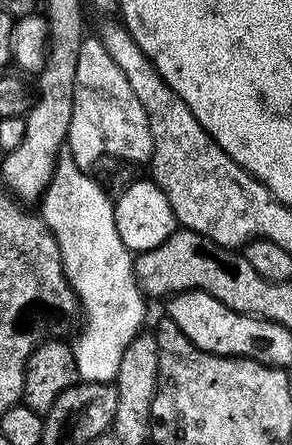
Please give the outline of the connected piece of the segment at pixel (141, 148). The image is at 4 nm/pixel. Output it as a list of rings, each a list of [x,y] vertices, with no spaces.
[[[96,35],[85,36],[78,51],[78,71],[74,71],[74,115],[70,115],[66,149],[72,154],[74,163],[78,163],[78,167],[85,171],[91,170],[92,164],[93,168],[105,157],[118,157],[121,161],[133,163],[148,163],[152,160],[152,136],[146,111],[142,111],[142,103],[138,103],[126,75],[122,75],[118,63],[110,59],[106,47],[102,47],[100,38]]]

